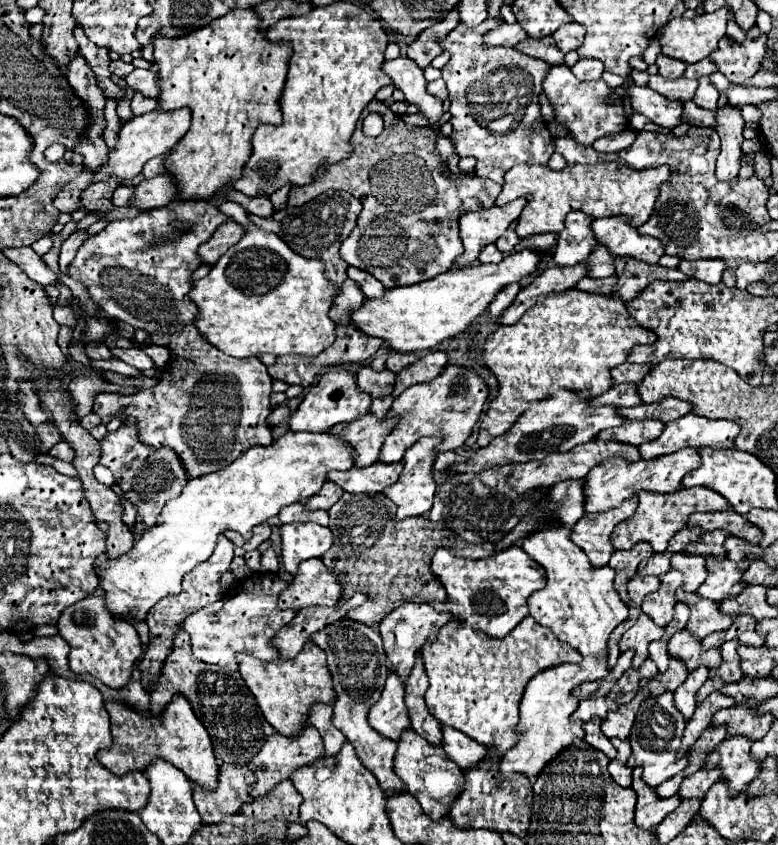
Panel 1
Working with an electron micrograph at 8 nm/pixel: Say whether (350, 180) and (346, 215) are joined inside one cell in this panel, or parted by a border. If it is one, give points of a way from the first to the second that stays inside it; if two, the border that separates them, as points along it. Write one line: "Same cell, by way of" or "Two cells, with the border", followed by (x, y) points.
Two cells, with the border (308, 202), (327, 190), (347, 191), (350, 195), (360, 200), (362, 212), (358, 215), (354, 230), (341, 242), (340, 254)

